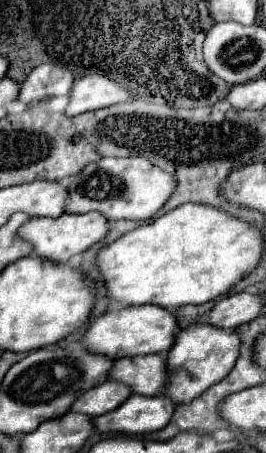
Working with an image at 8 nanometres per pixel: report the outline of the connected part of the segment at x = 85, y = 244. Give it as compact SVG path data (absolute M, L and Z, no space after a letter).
M86 213L86 215L60 215L56 219L40 219L40 217L32 217L30 221L26 221L16 237L22 241L28 241L32 245L32 253L36 253L42 259L48 259L52 263L66 263L72 255L86 251L90 245L98 243L100 239L104 239L106 231L108 231L108 221L98 215L98 213Z

